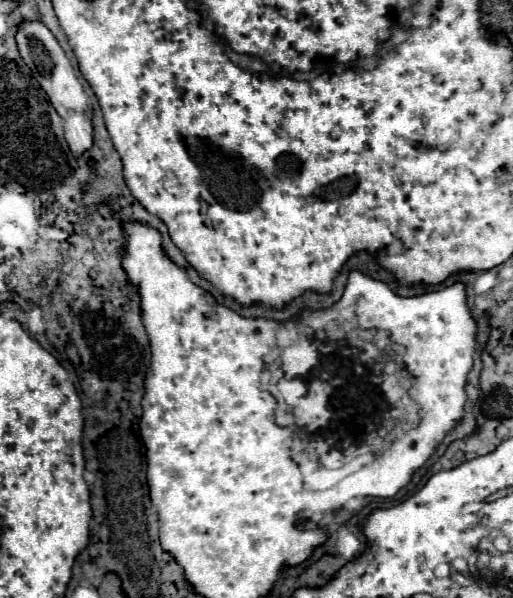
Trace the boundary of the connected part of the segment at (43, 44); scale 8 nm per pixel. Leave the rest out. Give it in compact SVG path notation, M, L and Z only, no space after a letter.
M24 19L18 23L16 43L18 43L20 57L32 69L36 81L50 97L50 103L54 105L58 115L64 119L64 135L66 135L66 141L70 145L72 153L80 155L82 151L90 149L90 145L92 145L92 107L88 103L88 97L74 73L74 69L72 69L72 63L68 61L64 49L60 47L60 43L52 35L52 31L40 21Z

